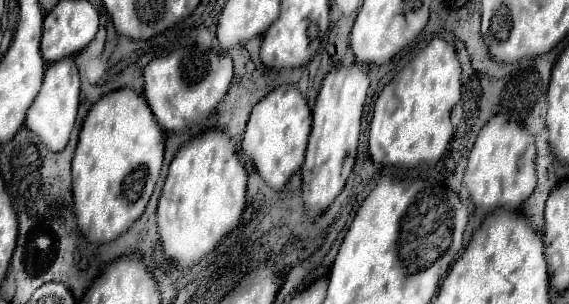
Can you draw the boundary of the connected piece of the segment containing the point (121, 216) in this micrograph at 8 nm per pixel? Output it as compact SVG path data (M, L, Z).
M118 89L104 95L96 105L92 105L88 117L84 119L80 141L72 161L72 197L78 229L86 235L90 243L108 243L126 233L134 223L134 183L156 183L162 159L164 159L164 133L154 121L146 99L132 89Z

